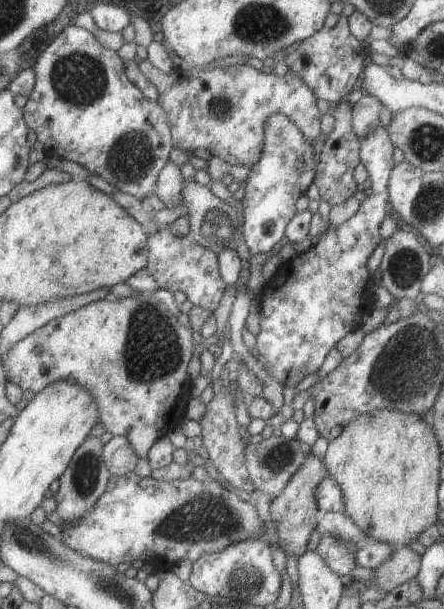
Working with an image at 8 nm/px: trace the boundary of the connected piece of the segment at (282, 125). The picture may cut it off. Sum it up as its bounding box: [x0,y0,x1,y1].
[240,112,317,254]

